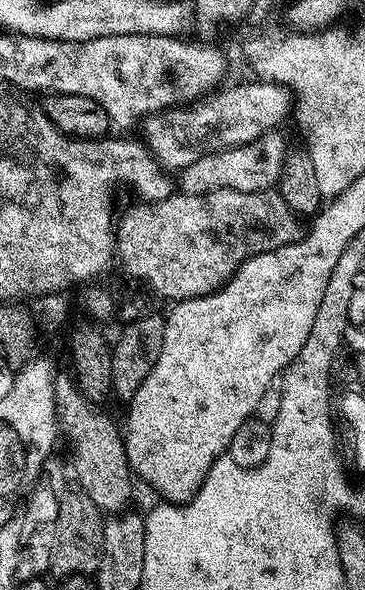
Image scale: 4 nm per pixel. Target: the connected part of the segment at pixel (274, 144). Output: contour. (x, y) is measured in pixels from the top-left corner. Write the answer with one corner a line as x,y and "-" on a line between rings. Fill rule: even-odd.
274,129
248,143
208,150
201,154
199,159
178,172
178,190
184,195
204,195
221,189
233,189
241,193
272,190
278,184
279,174
283,171
285,154
283,139
278,133
279,131

